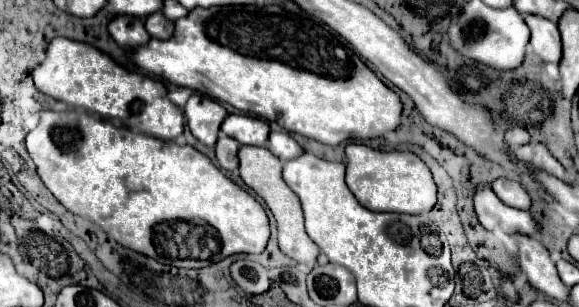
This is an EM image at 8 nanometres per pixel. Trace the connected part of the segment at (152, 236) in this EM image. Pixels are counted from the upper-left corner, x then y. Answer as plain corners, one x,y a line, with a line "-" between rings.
44,110
40,112
40,124
26,136
26,148
44,186
62,206
96,222
118,244
142,252
160,264
204,268
238,252
260,254
270,238
268,216
262,204
228,180
192,146
178,146
172,140
132,132
82,110

